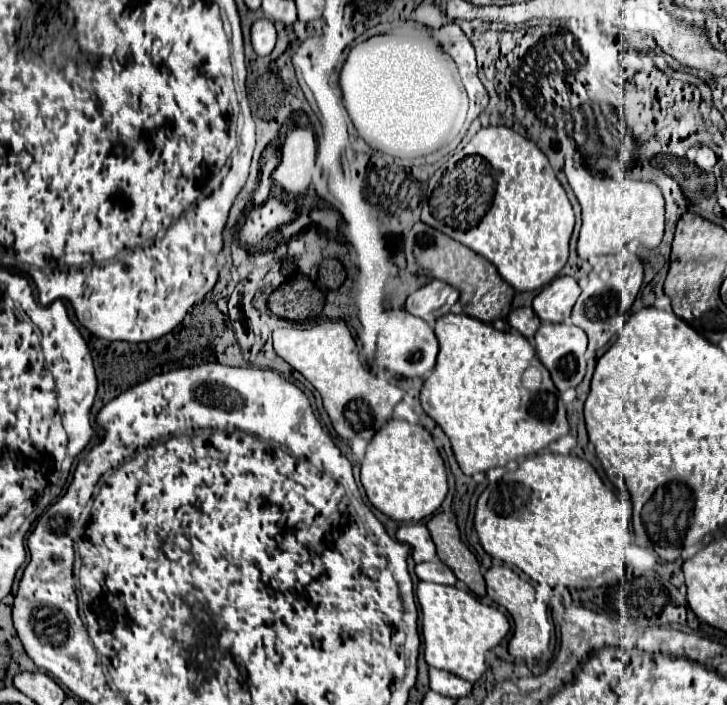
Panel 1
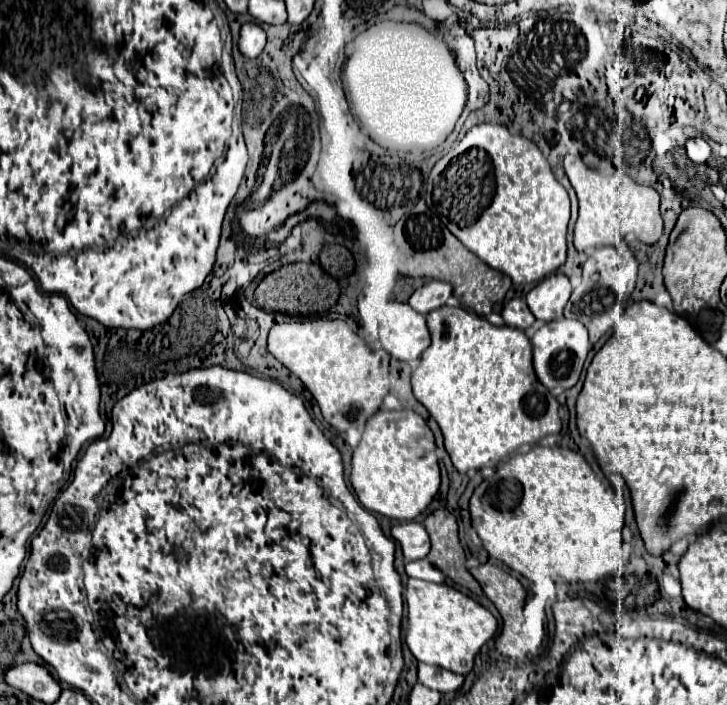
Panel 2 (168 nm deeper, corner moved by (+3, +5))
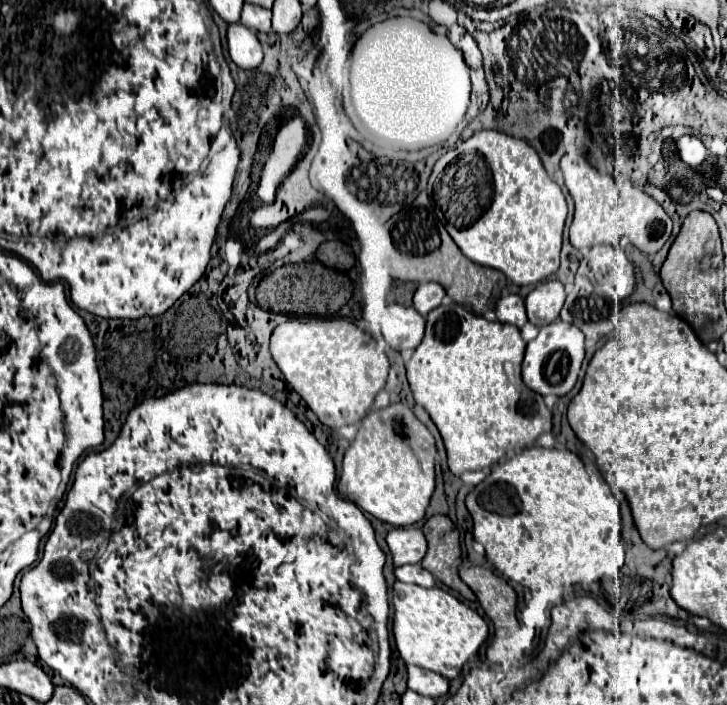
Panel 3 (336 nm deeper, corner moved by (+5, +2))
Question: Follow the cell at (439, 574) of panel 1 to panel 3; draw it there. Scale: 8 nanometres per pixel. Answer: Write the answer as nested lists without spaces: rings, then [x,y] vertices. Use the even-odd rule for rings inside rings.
[[[407,563],[407,565],[399,565],[395,567],[394,574],[396,579],[403,583],[415,583],[421,587],[433,587],[435,585],[435,577],[421,567],[421,563]]]

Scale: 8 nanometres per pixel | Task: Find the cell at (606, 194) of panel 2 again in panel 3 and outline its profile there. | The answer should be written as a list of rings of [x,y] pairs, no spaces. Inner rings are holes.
[[[567,153],[561,159],[561,171],[575,201],[575,217],[569,233],[575,249],[589,249],[593,245],[619,245],[621,237],[629,237],[639,251],[649,255],[657,253],[665,245],[673,227],[669,215],[653,197],[633,187],[631,181],[623,179],[617,183],[613,175],[597,171],[579,153]]]

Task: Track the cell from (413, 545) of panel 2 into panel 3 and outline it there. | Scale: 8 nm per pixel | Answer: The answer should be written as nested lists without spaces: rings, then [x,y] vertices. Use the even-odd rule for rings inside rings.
[[[397,527],[387,533],[387,545],[393,553],[395,567],[419,563],[427,553],[427,541],[419,527]]]

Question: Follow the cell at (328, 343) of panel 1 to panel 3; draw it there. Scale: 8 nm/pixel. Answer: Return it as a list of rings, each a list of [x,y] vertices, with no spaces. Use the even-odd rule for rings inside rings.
[[[292,317],[275,327],[271,335],[271,355],[285,375],[287,383],[305,399],[317,419],[329,429],[357,425],[373,405],[375,395],[385,387],[389,359],[379,349],[375,339],[345,319],[317,319],[317,317]]]

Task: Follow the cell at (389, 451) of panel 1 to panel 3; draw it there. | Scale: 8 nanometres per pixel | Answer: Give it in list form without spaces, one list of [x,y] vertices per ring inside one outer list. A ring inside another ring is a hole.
[[[403,403],[371,411],[361,421],[355,441],[343,457],[339,479],[341,497],[353,501],[359,509],[379,521],[395,527],[407,527],[423,519],[435,489],[435,439],[431,431]]]

